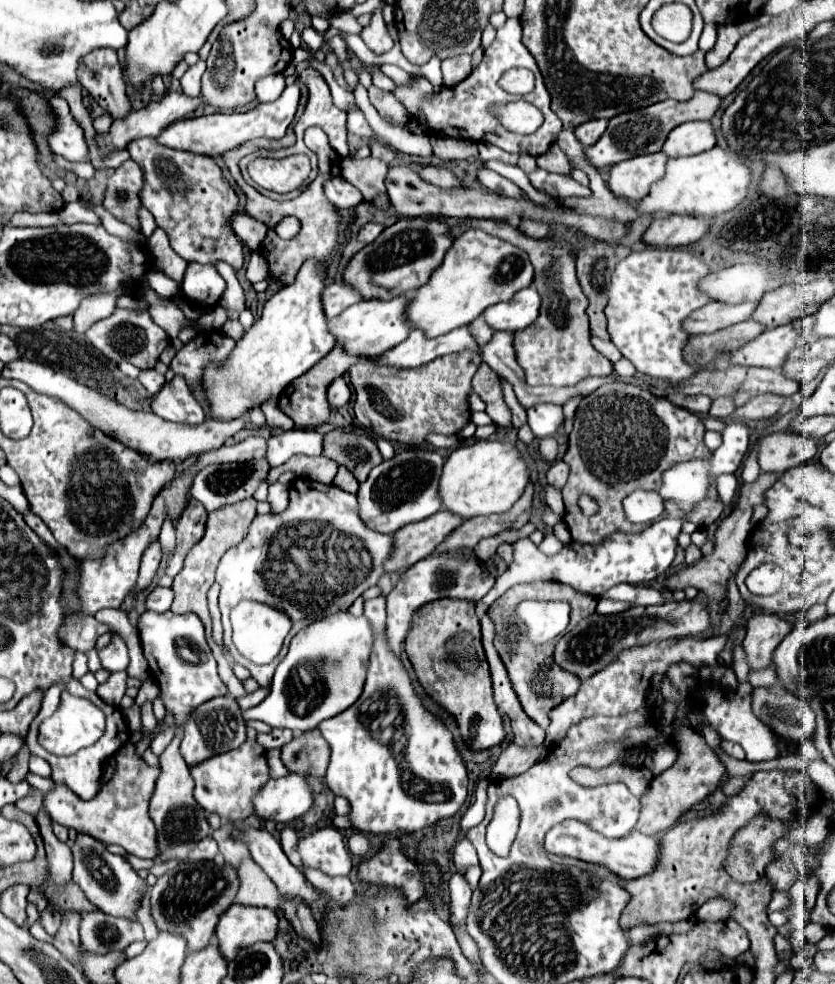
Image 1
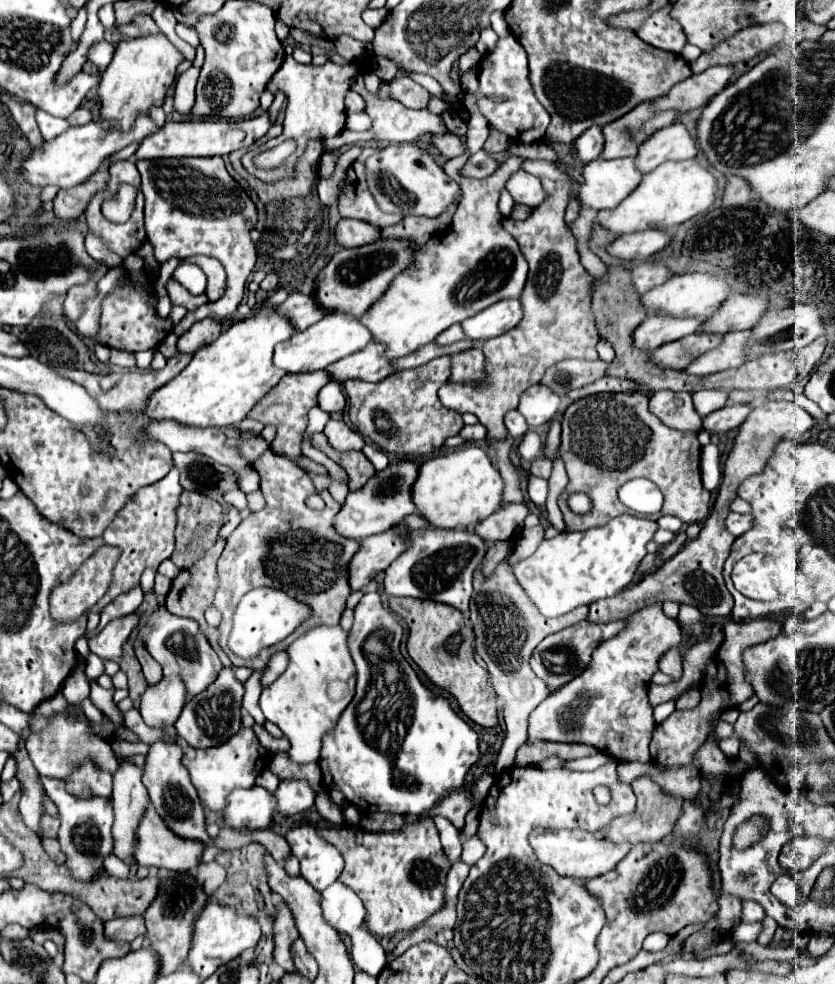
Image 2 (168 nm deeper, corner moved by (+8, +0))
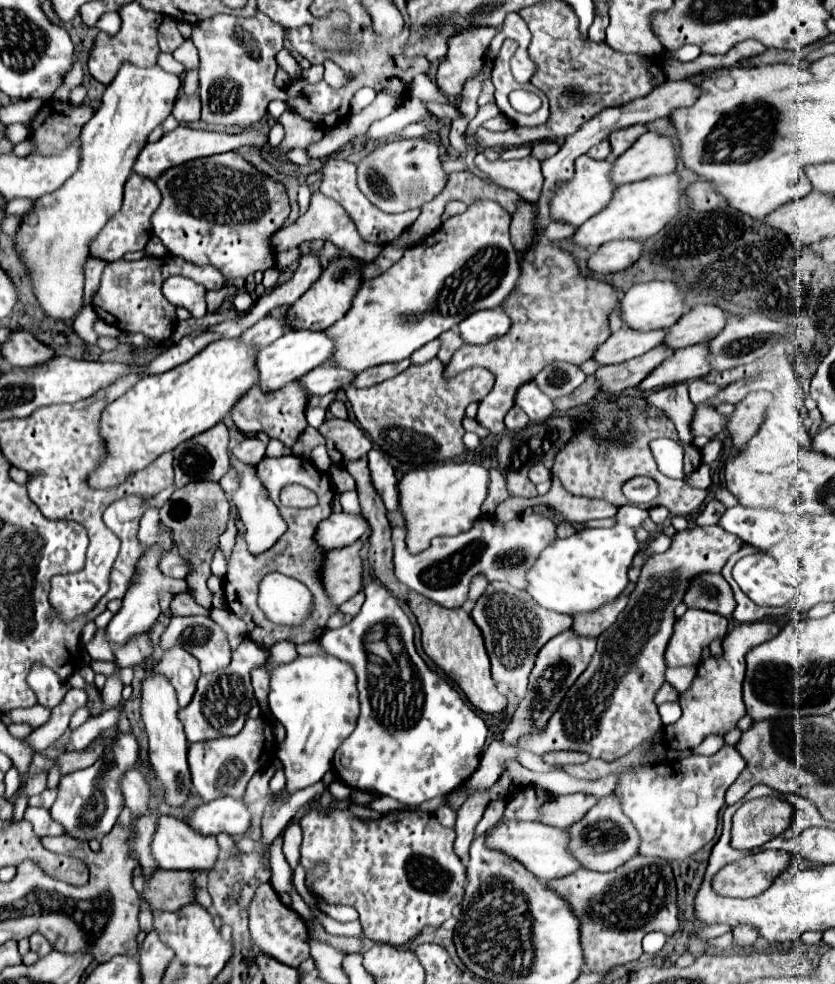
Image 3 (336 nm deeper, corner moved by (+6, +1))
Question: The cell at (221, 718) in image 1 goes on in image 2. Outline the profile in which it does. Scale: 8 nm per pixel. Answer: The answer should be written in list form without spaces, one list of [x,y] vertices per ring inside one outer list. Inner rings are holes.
[[[225,667],[219,677],[205,689],[205,693],[199,693],[197,697],[189,699],[183,707],[179,719],[175,721],[177,735],[185,739],[195,749],[215,747],[223,745],[231,735],[235,735],[241,729],[241,699],[243,699],[245,687],[235,677],[235,667]]]

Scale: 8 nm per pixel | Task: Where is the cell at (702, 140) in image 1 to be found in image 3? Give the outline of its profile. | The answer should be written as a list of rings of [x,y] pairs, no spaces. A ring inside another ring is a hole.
[[[645,132],[623,156],[615,160],[613,180],[615,184],[639,182],[651,176],[675,172],[679,148],[673,138]]]

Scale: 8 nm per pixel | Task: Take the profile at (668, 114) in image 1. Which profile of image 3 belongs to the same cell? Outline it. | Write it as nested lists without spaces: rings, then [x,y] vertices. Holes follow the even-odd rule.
[[[637,124],[637,126],[629,126],[629,128],[623,128],[623,130],[617,130],[617,132],[611,132],[609,136],[609,142],[611,142],[611,156],[617,158],[621,156],[627,148],[631,148],[631,144],[635,144],[635,140],[647,132],[647,126],[643,124]]]

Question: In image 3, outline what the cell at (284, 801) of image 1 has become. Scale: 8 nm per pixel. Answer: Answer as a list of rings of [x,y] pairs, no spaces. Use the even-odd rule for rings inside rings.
[[[219,798],[207,802],[189,812],[189,826],[205,836],[215,836],[219,832],[237,836],[245,834],[251,826],[253,814],[249,812],[247,804],[237,798]]]

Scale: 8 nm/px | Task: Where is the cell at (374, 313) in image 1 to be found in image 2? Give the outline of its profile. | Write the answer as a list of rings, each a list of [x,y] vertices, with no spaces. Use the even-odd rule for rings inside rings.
[[[329,313],[309,329],[295,333],[289,341],[281,341],[273,353],[273,365],[279,365],[279,369],[285,369],[285,373],[305,373],[305,371],[317,371],[325,369],[327,365],[363,349],[367,343],[371,343],[371,333],[365,329],[359,319],[351,315],[339,315]]]

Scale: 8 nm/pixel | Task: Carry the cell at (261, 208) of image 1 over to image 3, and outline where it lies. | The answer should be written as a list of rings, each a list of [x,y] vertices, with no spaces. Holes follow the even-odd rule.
[[[285,112],[281,114],[281,124],[285,128],[283,148],[307,148],[309,144],[315,144],[323,138],[323,130],[315,128],[315,124],[307,124],[307,120],[299,120],[299,116]]]

